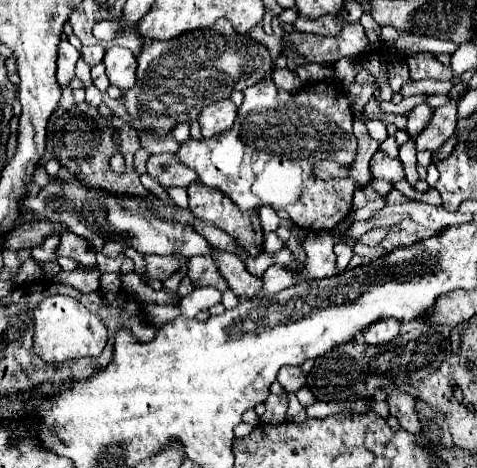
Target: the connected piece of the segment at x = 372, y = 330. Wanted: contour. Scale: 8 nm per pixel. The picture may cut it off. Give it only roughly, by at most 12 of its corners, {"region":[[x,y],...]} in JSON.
{"region":[[385,319],[363,331],[367,345],[391,343],[399,323]]}

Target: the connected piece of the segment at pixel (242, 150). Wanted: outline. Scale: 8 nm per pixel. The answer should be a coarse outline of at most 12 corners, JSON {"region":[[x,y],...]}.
{"region":[[339,83],[247,87],[235,125],[175,153],[243,211],[337,227],[357,155]]}

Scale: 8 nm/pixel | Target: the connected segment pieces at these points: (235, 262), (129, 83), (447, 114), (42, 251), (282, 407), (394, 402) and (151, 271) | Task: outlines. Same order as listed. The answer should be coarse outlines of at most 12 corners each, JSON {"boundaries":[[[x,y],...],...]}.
{"boundaries":[[[215,249],[229,289],[241,299],[255,299],[263,279],[251,275],[239,255]],[[125,47],[105,51],[103,63],[111,85],[135,85],[137,59]],[[457,105],[437,107],[415,137],[417,151],[437,151],[457,125]],[[49,235],[33,247],[35,259],[57,259],[59,235]],[[269,395],[263,423],[283,423],[287,395]],[[391,389],[385,401],[389,413],[405,431],[421,431],[415,399]],[[145,255],[145,277],[165,281],[179,269],[175,257]]]}

